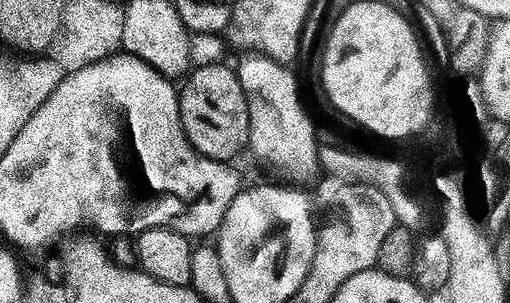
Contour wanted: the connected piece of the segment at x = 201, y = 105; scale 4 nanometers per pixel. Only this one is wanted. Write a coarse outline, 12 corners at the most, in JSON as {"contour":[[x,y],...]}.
{"contour":[[218,60],[189,67],[174,103],[208,160],[246,153],[246,91]]}

